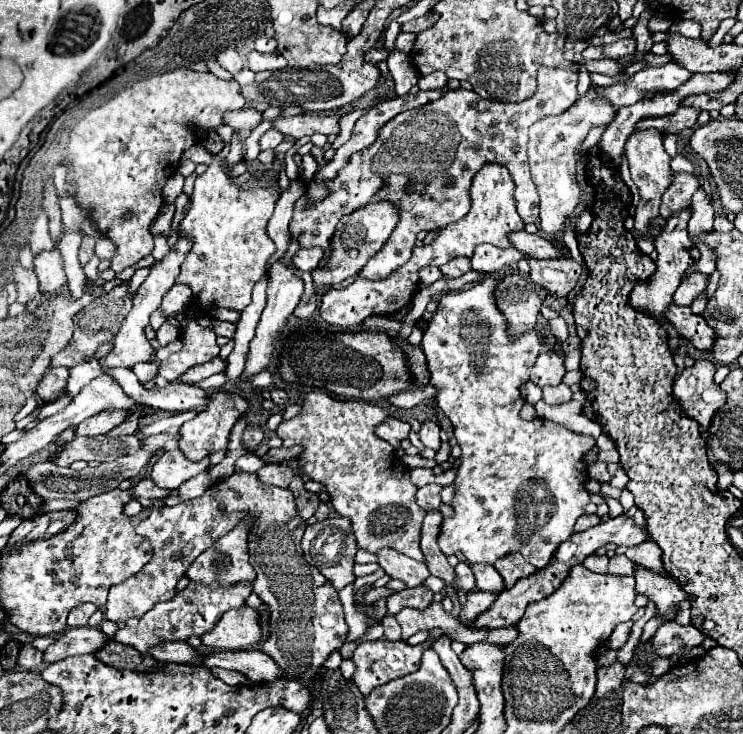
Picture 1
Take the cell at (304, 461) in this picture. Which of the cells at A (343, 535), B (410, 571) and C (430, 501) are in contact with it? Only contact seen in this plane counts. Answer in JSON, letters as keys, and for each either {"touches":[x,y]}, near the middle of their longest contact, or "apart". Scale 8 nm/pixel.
{"A":{"touches":[351,529]},"B":{"touches":[401,553]},"C":{"touches":[417,501]}}

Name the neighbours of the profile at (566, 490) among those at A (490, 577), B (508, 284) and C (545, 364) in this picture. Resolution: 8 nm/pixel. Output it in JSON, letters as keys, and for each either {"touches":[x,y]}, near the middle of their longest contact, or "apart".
{"A":{"touches":[481,563]},"B":{"touches":[505,316]},"C":{"touches":[533,365]}}

